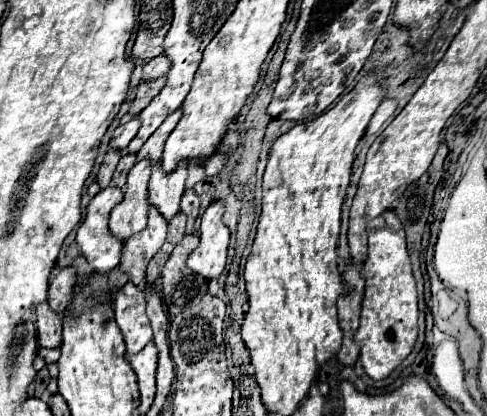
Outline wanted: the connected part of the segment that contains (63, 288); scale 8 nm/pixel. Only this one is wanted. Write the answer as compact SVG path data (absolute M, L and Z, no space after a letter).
M69 265L69 267L63 267L59 271L57 277L51 279L49 283L49 305L53 311L65 311L71 297L73 297L73 289L77 285L77 273L75 273L75 267Z

